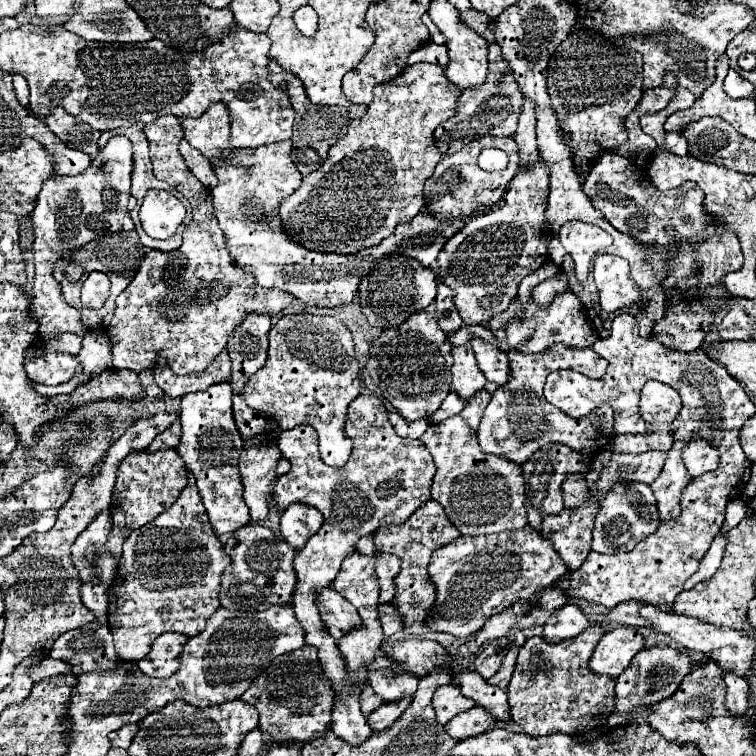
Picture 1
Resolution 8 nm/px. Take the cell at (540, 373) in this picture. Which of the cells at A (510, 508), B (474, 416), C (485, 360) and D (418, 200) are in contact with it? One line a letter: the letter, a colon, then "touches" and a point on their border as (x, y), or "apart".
A: touches (495, 454)
B: touches (483, 414)
C: touches (511, 370)
D: apart

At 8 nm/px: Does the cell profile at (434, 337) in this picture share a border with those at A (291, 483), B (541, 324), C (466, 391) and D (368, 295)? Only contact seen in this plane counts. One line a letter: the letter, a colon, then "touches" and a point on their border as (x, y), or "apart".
A: touches (379, 397)
B: apart
C: touches (450, 368)
D: touches (404, 321)

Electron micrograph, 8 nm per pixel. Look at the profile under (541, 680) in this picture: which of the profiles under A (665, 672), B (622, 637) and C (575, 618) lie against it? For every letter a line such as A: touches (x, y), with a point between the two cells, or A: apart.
A: touches (613, 697)
B: touches (590, 658)
C: touches (566, 638)

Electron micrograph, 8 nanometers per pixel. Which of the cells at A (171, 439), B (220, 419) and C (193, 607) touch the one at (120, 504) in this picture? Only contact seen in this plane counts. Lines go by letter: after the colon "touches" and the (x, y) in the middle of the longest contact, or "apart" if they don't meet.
A: touches (160, 449)
B: touches (183, 461)
C: touches (153, 518)

